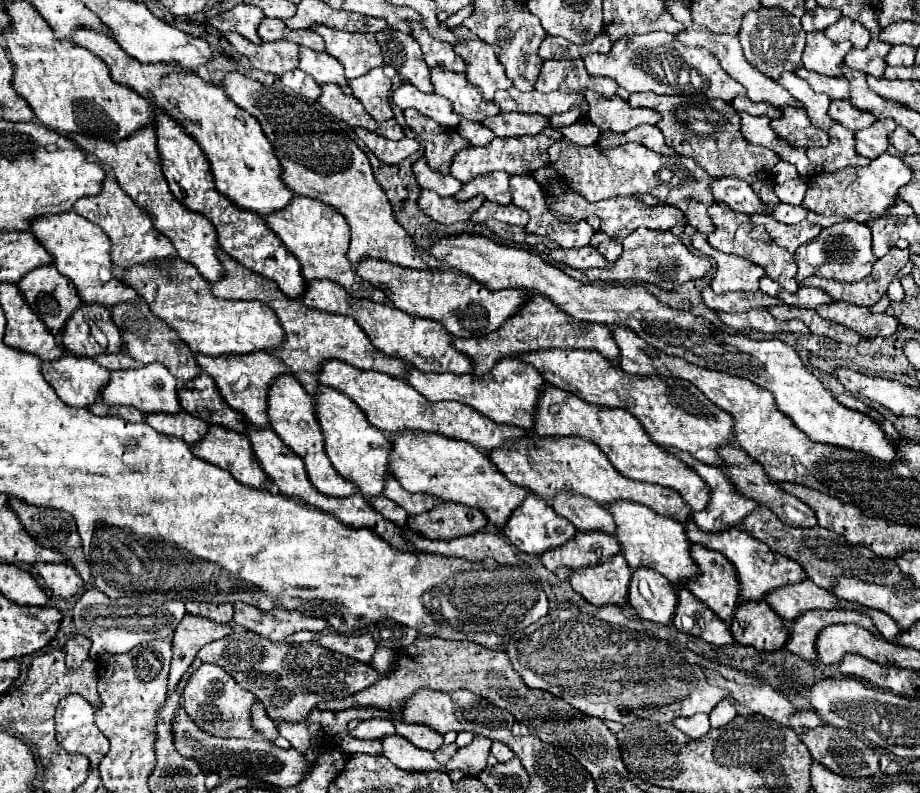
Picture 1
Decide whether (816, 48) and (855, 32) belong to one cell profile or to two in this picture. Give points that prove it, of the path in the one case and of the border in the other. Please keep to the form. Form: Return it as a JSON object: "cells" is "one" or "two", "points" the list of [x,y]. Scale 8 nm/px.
{"cells":"two","points":[[825,32],[825,35],[835,43],[844,40],[849,40],[850,44],[853,44],[854,50]]}

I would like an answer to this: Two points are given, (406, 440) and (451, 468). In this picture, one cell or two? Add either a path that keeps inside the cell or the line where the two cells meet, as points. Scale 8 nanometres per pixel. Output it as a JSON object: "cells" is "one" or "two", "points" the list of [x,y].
{"cells":"one","points":[[406,453]]}

